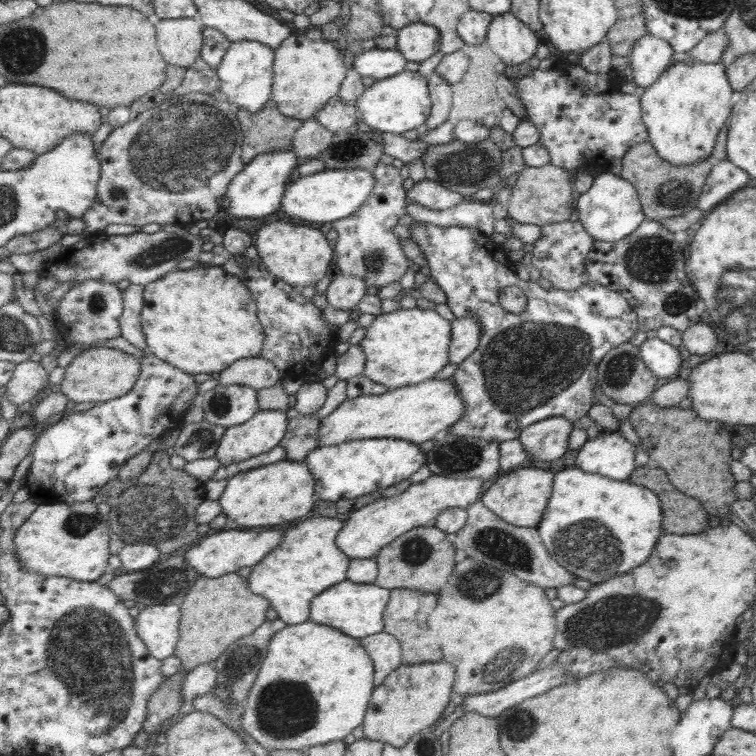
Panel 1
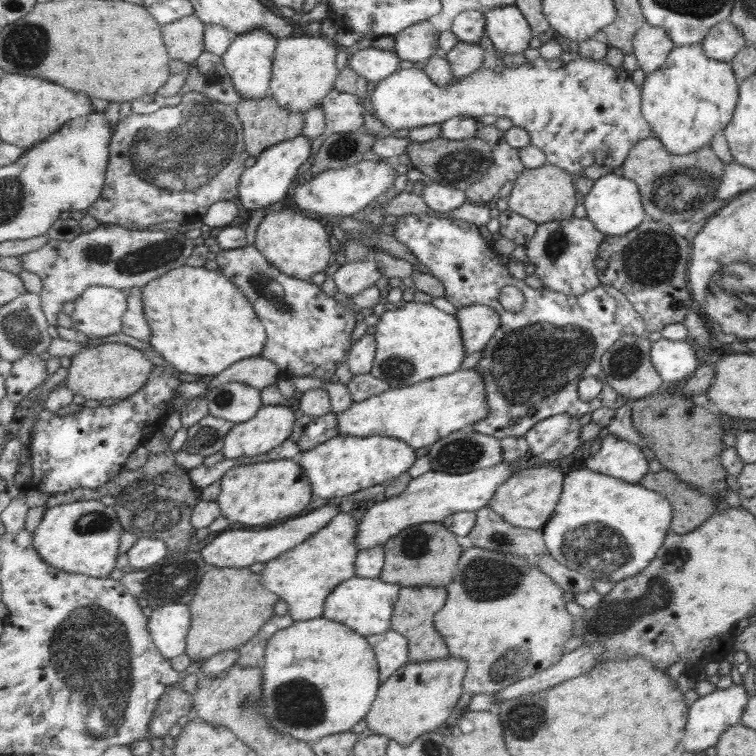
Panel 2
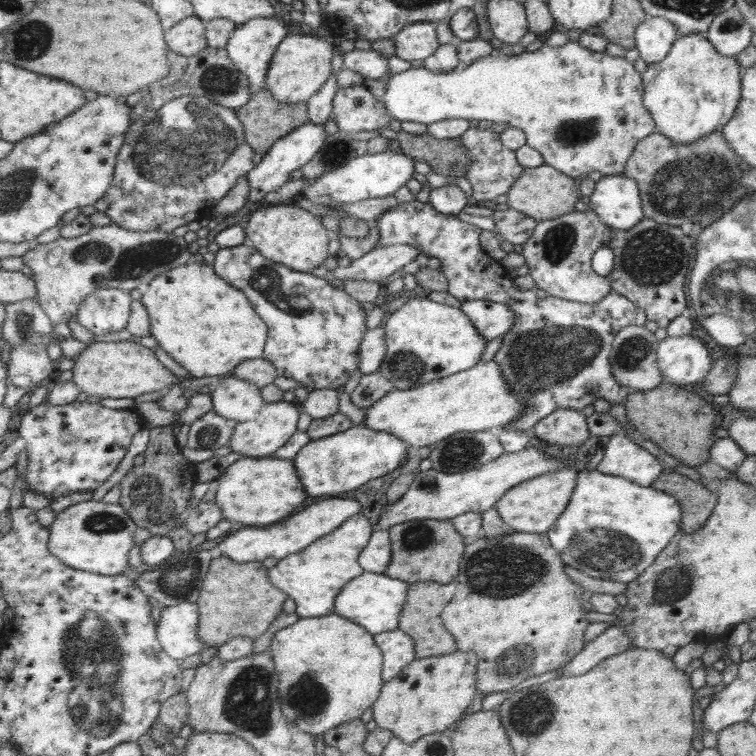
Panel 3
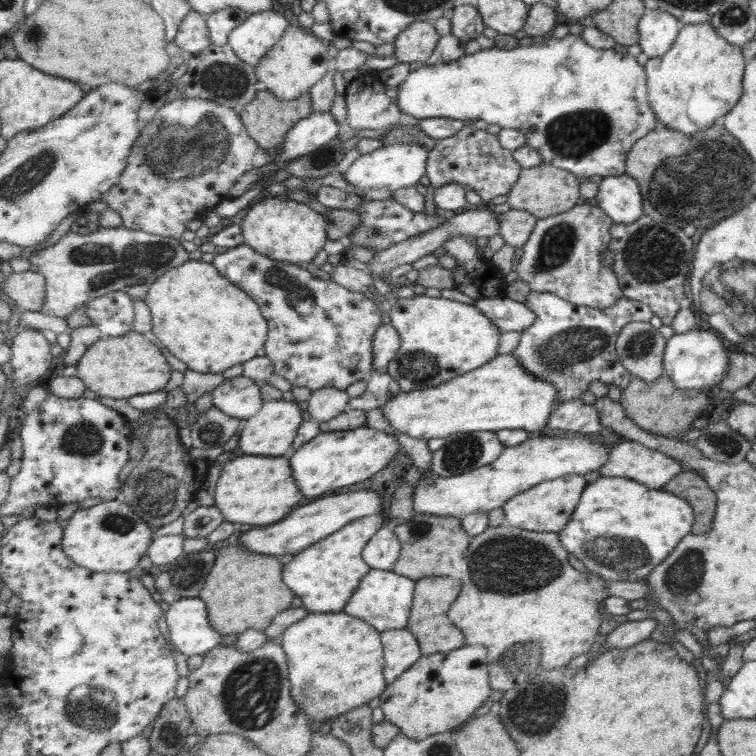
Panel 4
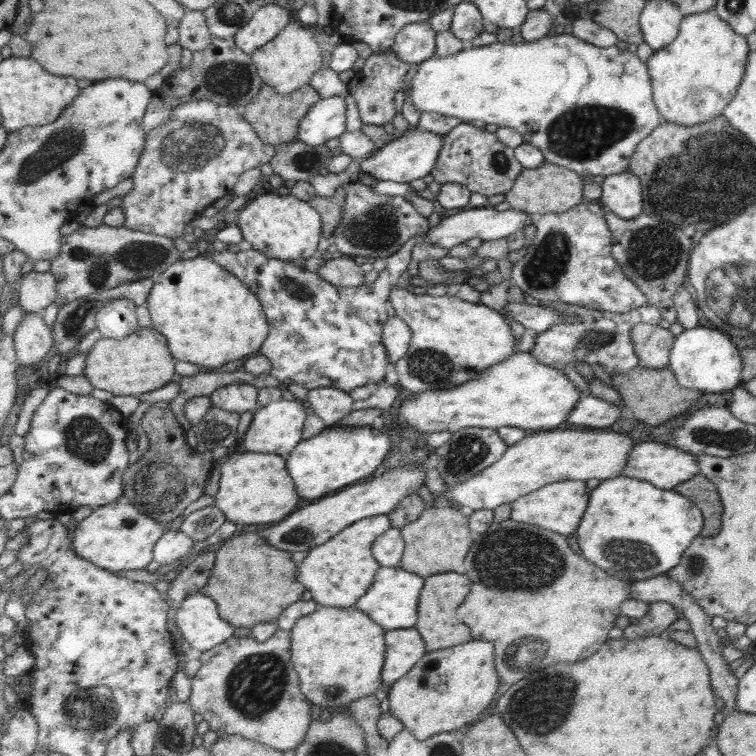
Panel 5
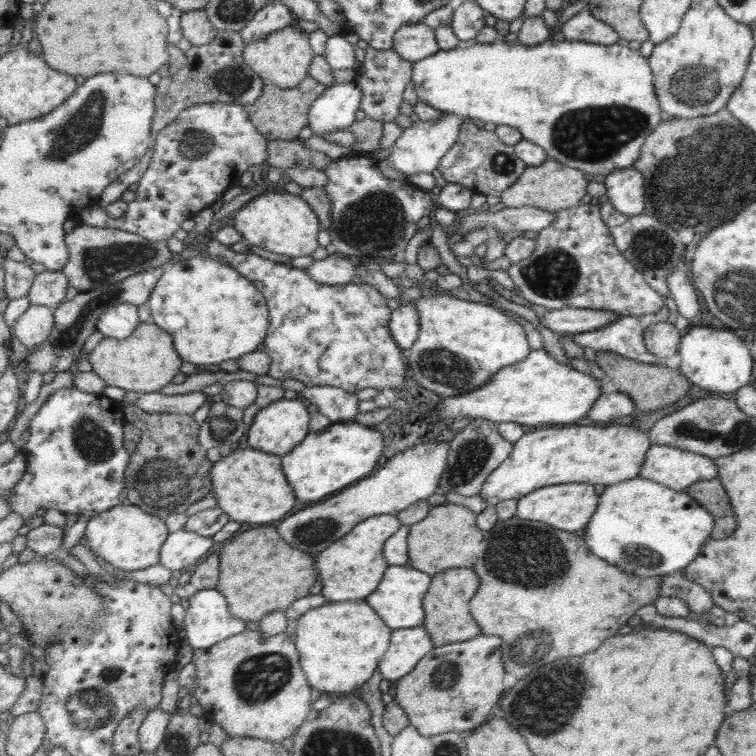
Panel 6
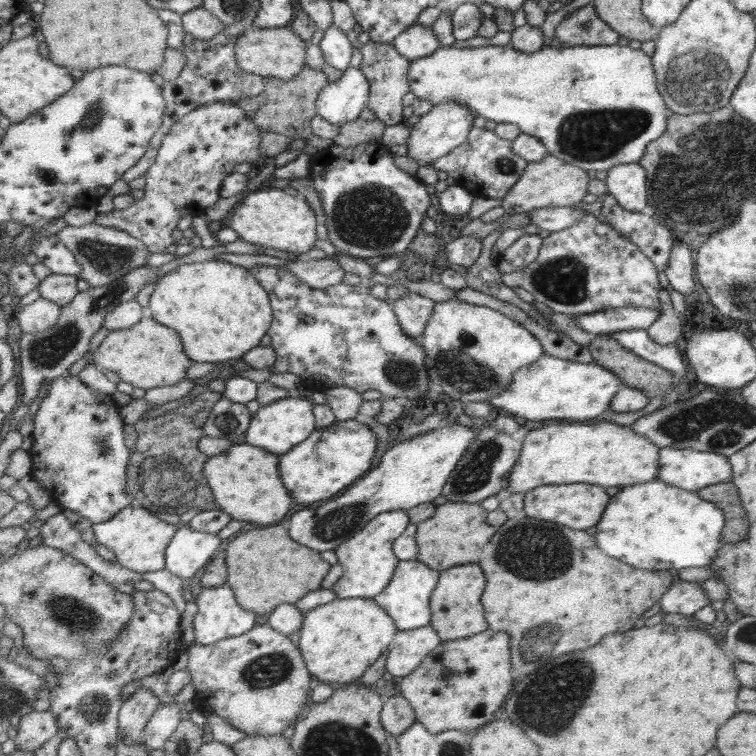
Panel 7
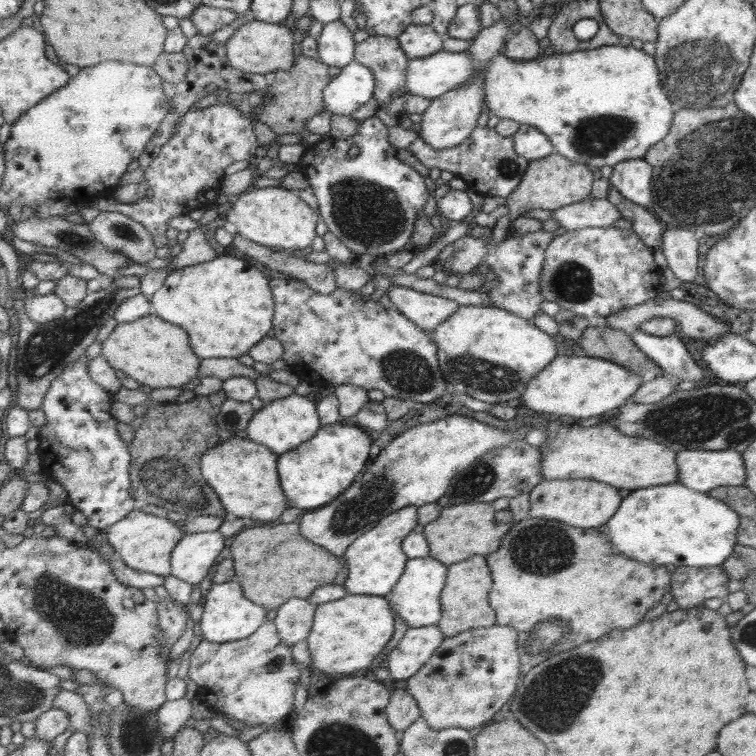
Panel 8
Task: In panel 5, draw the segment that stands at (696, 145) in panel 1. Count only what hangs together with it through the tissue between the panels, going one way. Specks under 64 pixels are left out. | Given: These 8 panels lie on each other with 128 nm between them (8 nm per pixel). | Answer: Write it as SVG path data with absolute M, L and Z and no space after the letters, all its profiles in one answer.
M713 8L683 16L677 36L667 46L653 51L645 62L652 100L662 121L693 127L722 115L743 76L748 52L746 37L735 34Z

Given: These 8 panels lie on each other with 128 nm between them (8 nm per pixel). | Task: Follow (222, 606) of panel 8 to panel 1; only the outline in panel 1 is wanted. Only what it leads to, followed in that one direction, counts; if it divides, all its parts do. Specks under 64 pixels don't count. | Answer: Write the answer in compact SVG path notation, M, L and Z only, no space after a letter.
M161 604L145 607L136 616L136 620L137 632L149 647L149 653L161 661L175 655L181 640L181 606Z

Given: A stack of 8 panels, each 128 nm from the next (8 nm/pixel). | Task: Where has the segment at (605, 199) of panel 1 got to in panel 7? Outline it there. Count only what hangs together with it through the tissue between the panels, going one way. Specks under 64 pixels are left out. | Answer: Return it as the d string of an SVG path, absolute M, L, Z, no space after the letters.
M638 163L617 164L604 179L606 192L625 210L640 212L647 204L645 171Z

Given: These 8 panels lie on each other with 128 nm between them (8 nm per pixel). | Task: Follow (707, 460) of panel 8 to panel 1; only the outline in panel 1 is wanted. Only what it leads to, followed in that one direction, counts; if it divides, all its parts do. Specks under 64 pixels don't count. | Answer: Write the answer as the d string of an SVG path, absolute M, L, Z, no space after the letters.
M599 432L578 448L574 463L583 472L627 481L629 473L636 467L633 449L634 445L618 432Z

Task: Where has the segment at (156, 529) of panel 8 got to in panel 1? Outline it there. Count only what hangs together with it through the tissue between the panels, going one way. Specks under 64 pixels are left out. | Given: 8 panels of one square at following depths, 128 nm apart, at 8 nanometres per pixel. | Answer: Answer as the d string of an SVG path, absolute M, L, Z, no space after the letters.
M94 499L87 502L74 502L73 504L41 504L16 529L13 544L16 547L16 555L20 558L20 564L26 570L31 570L31 573L94 582L110 571L109 556L111 556L111 550L109 550L109 542L111 542L111 533L109 516L101 517L97 513L97 503L94 502Z

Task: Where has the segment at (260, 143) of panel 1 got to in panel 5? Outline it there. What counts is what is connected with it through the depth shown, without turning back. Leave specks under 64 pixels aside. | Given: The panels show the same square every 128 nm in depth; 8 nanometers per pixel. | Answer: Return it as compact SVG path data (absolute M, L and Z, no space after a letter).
M263 84L260 95L253 98L253 101L248 106L245 106L242 111L245 120L253 125L253 129L256 130L261 140L265 144L271 144L276 147L296 139L301 130L300 126L304 117L309 113L313 105L318 104L320 100L321 93L310 84L289 95L277 93L272 86Z

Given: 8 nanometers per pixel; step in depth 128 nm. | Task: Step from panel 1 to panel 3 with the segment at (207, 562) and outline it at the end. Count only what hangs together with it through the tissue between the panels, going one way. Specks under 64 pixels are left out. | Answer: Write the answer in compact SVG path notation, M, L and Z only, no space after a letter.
M351 497L329 498L319 504L309 506L303 512L299 512L297 516L291 516L289 520L283 519L279 524L263 528L251 526L251 528L243 528L239 532L233 532L218 544L218 548L222 556L228 556L237 562L257 562L265 560L265 558L283 559L303 551L316 540L335 531L348 518L359 514L363 508L363 504L359 504Z

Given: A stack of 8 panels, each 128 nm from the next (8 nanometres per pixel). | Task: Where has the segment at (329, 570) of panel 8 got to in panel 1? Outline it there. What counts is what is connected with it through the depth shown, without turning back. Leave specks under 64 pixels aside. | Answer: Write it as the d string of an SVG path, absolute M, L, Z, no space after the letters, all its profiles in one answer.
M237 573L219 578L201 576L181 605L181 640L175 655L183 662L182 668L190 671L202 664L218 662L231 644L245 636L251 636L265 624L269 608L271 603L267 598L251 591L249 578L243 578Z

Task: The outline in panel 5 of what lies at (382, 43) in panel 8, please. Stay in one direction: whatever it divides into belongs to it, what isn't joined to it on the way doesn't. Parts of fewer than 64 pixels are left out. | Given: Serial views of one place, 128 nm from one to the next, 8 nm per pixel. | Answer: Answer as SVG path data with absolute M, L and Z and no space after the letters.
M392 50L387 53L372 53L363 68L354 73L354 77L347 83L350 96L358 106L363 124L373 124L384 127L393 122L397 116L395 110L395 94L402 92L403 78L411 70L411 64L401 60Z

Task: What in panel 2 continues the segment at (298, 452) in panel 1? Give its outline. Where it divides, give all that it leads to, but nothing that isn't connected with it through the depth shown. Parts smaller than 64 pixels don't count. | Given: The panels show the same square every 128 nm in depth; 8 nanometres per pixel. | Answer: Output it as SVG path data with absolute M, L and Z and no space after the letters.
M335 412L318 417L303 414L296 420L291 437L305 452L335 438L340 434L339 429L338 415Z

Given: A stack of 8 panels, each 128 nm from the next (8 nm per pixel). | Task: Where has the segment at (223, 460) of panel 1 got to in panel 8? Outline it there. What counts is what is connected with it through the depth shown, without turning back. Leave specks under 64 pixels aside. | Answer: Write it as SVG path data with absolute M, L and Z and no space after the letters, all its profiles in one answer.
M292 394L284 399L264 403L246 428L246 436L257 444L264 444L277 454L283 454L311 440L322 427L318 405L305 396Z

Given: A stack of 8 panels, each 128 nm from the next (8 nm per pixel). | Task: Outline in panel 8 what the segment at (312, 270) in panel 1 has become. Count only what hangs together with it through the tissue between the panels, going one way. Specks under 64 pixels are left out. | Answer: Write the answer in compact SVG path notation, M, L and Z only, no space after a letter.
M278 187L251 188L243 194L232 199L232 207L226 218L231 221L236 230L247 239L266 245L267 247L278 247L280 250L294 251L311 247L313 240L317 238L317 222L321 220L319 209L311 208L307 202L299 198L296 191Z

